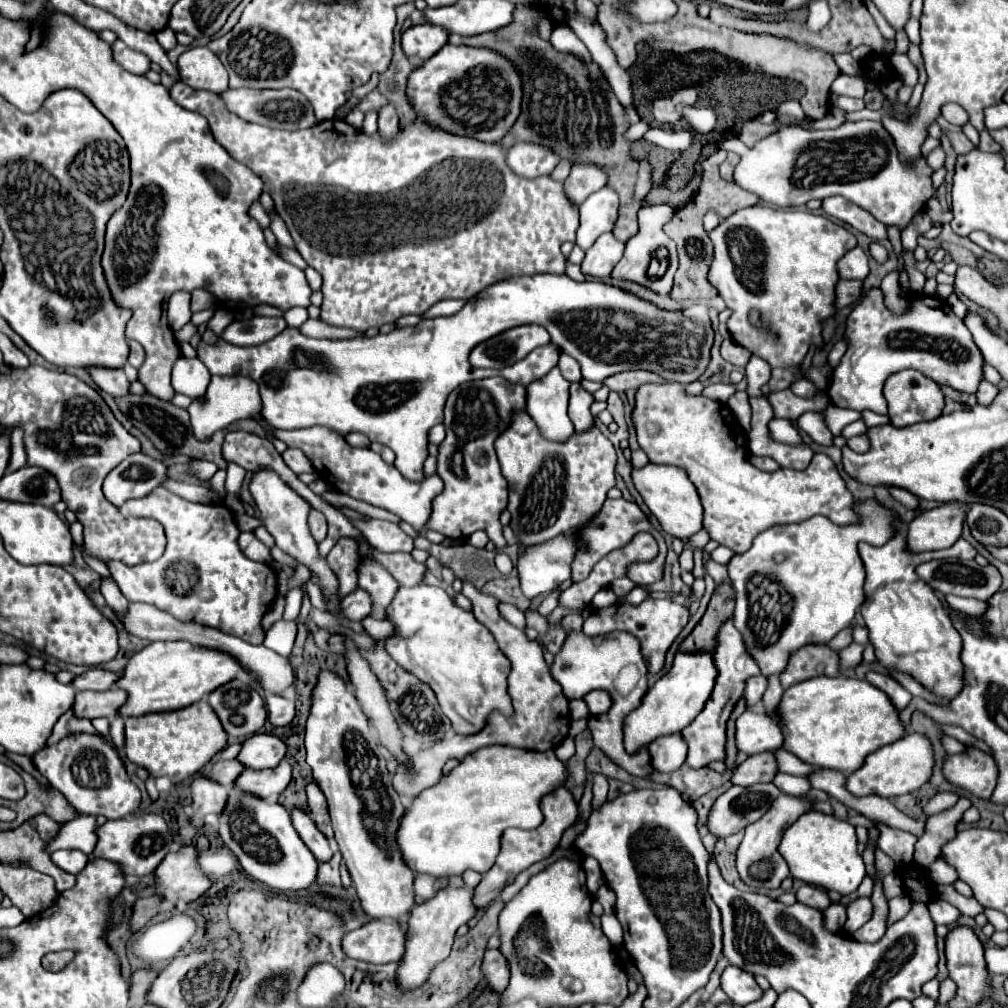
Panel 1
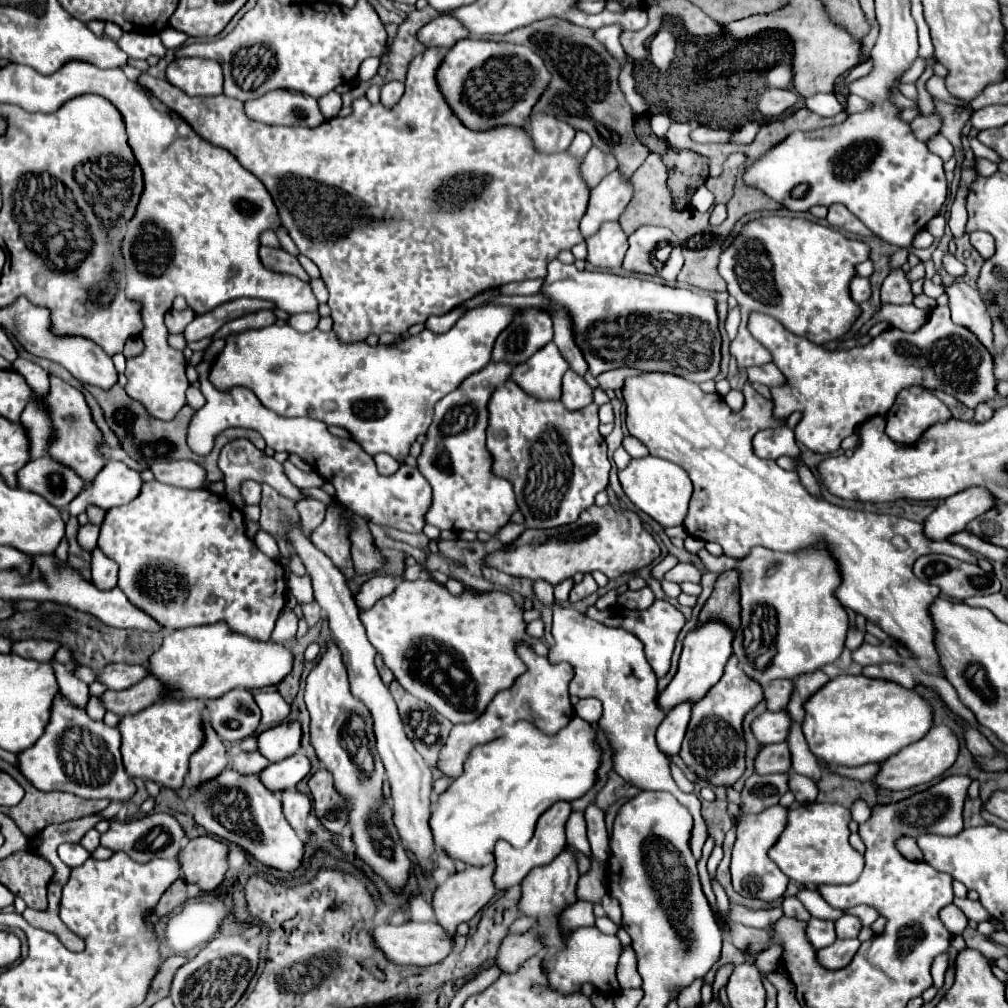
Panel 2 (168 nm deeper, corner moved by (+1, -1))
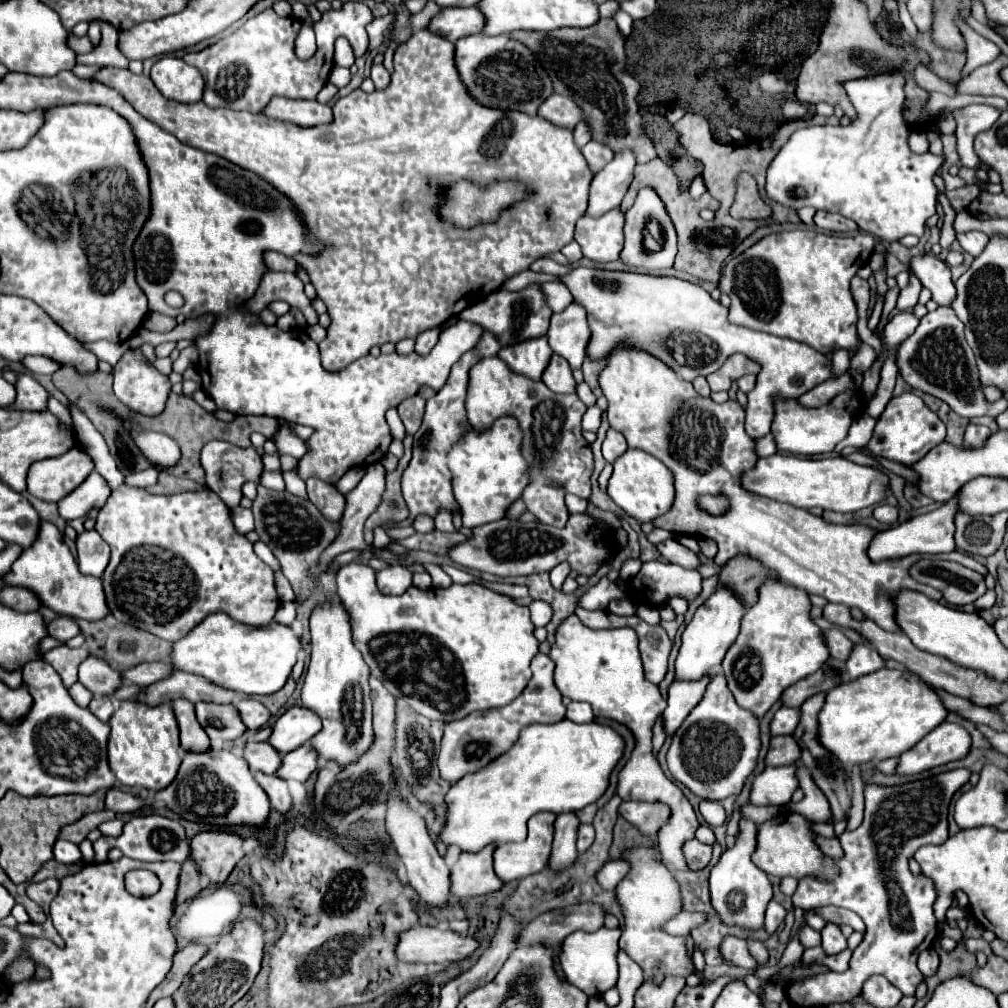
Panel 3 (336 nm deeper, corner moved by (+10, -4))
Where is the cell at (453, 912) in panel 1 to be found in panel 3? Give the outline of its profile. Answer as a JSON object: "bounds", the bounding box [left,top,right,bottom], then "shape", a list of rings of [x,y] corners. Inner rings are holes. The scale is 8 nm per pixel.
{"bounds":[452,844,504,900],"shape":[[[488,844],[480,852],[460,852],[456,866],[452,868],[452,892],[460,894],[462,900],[468,896],[480,896],[496,892],[504,882],[492,868],[492,854],[498,844]]]}

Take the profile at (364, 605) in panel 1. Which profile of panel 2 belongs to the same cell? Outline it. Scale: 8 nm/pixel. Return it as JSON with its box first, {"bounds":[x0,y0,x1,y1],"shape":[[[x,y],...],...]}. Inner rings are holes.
{"bounds":[355,575,395,611],"shape":[[[375,575],[375,577],[367,579],[367,581],[359,587],[359,591],[357,591],[357,595],[355,595],[357,607],[359,607],[361,611],[371,609],[379,599],[383,599],[385,595],[389,595],[389,593],[393,591],[393,587],[395,587],[393,577]]]}

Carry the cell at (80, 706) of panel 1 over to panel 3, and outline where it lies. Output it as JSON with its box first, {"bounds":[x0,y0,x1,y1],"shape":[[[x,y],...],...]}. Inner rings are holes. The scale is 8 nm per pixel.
{"bounds":[146,672,236,706],"shape":[[[174,672],[172,676],[150,684],[146,690],[146,704],[156,706],[162,702],[170,702],[172,698],[188,698],[190,702],[216,702],[216,704],[232,704],[236,700],[236,692],[216,686],[202,676],[188,672]]]}

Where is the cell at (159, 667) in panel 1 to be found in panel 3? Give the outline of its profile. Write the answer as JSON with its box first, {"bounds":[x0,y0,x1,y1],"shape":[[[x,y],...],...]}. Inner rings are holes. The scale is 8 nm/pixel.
{"bounds":[172,612,300,696],"shape":[[[214,612],[174,644],[172,664],[176,670],[204,676],[218,686],[228,686],[228,690],[250,696],[274,694],[286,684],[300,648],[300,636],[296,636],[290,626],[278,624],[276,620],[266,626],[250,626],[232,620],[226,612]]]}

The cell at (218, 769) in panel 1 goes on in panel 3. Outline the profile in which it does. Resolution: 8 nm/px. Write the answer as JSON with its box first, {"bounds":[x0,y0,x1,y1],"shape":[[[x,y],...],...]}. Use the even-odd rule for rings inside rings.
{"bounds":[244,740,282,774],"shape":[[[248,740],[244,748],[244,760],[248,762],[252,772],[264,774],[276,774],[276,770],[282,764],[280,752],[270,742],[254,742],[254,740]]]}

